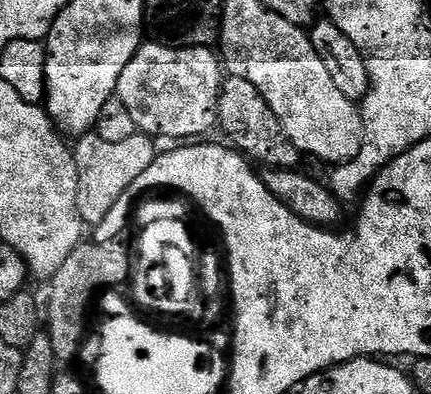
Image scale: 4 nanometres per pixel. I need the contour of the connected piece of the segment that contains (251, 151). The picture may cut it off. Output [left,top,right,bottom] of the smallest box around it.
[217,76,303,170]

